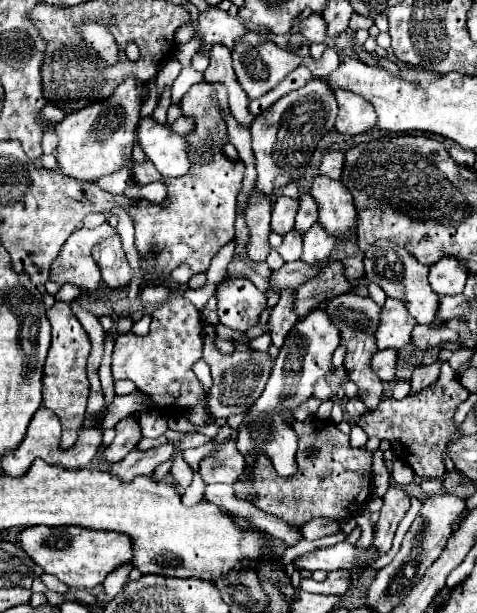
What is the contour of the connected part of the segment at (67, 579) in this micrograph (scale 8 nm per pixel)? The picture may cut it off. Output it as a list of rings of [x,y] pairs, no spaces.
[[[26,528],[16,536],[18,546],[46,572],[70,588],[96,588],[120,564],[132,560],[132,540],[120,532],[102,532],[88,528]]]

